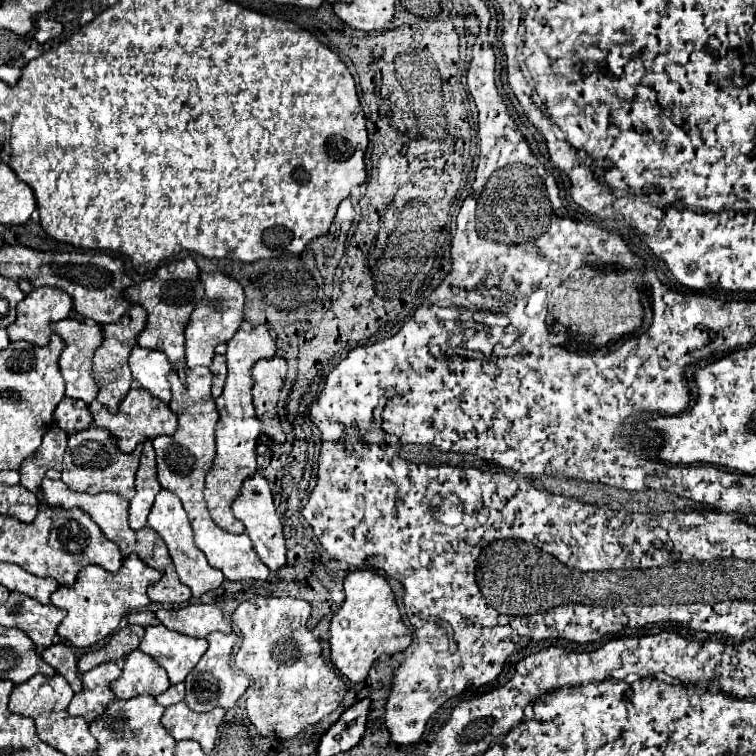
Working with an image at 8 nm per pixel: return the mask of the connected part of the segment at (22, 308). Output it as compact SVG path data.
M42 286L18 304L16 322L6 328L10 340L24 340L34 346L46 346L50 340L50 322L68 318L72 300L60 288Z

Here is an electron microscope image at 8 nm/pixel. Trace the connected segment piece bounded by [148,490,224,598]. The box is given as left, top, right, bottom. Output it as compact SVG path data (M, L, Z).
M160 490L158 492L158 496L154 500L154 506L150 510L150 516L148 516L148 526L166 542L170 558L172 558L172 562L176 566L178 578L180 578L182 584L186 584L192 590L194 598L200 598L204 592L214 590L224 582L224 574L220 570L216 570L216 568L210 568L204 552L194 546L192 528L190 528L186 510L184 510L180 498L174 496L170 490Z

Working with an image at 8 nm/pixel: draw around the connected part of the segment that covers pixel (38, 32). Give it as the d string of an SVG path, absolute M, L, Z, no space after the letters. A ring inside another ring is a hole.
M38 18L36 20L36 30L34 30L34 38L44 44L50 38L56 38L62 32L62 24L56 20L48 20L48 18Z

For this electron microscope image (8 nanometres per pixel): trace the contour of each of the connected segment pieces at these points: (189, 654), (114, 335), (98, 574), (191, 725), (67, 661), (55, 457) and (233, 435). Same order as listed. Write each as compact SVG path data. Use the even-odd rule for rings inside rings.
M158 624L146 628L146 634L138 648L144 654L152 656L168 672L170 684L178 684L184 682L190 670L198 664L208 648L208 642L202 638L172 632L166 626Z
M132 304L130 310L120 318L120 322L112 322L112 324L102 324L102 344L96 348L94 358L92 358L92 376L94 382L98 386L98 402L102 406L110 406L110 410L114 410L114 406L118 406L118 402L122 402L122 398L128 394L130 384L132 384L132 374L128 368L128 356L132 346L136 344L136 336L140 334L140 330L146 326L146 310L138 304Z
M138 554L126 556L118 572L108 572L102 566L82 568L74 586L58 586L58 590L52 594L52 604L66 610L66 618L60 622L58 634L78 648L88 648L102 642L118 628L122 612L126 614L150 604L146 590L148 586L158 582L158 578L158 570L146 566L138 558Z
M178 702L166 708L162 716L162 726L176 740L196 740L208 754L214 748L218 736L218 724L222 722L226 710L214 708L210 712L194 712L186 702Z
M58 642L58 644L48 646L42 652L42 660L46 664L50 664L58 674L62 674L68 680L68 684L72 686L74 692L82 690L80 674L78 674L78 668L76 668L76 654L74 654L74 650L68 644Z
M58 426L50 428L42 440L42 446L30 458L26 458L26 462L20 470L20 484L24 488L28 488L30 492L34 492L34 496L40 500L40 504L42 504L43 494L40 484L44 480L44 474L50 468L62 468L66 440L68 440L68 434L62 428L58 428Z
M256 326L250 332L238 330L226 346L228 346L226 348L228 378L224 384L224 392L214 400L220 418L216 424L216 458L214 458L212 468L206 474L204 500L216 526L220 526L226 532L240 534L244 532L244 526L232 516L230 502L236 498L244 478L254 474L256 470L256 440L260 436L260 422L254 414L252 394L250 394L250 386L252 386L250 368L256 360L272 358L276 354L276 340L272 338L266 326Z

